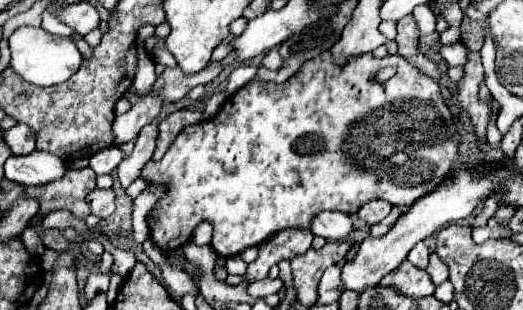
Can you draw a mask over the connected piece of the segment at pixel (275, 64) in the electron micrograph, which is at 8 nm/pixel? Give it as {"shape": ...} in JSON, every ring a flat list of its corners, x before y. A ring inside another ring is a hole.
{"shape":[[274,47,274,49,270,49,270,51,268,51,268,53,262,57,260,65,262,65,264,69,270,69,270,71,278,71,278,69,284,65,284,59,280,57,278,49]]}

